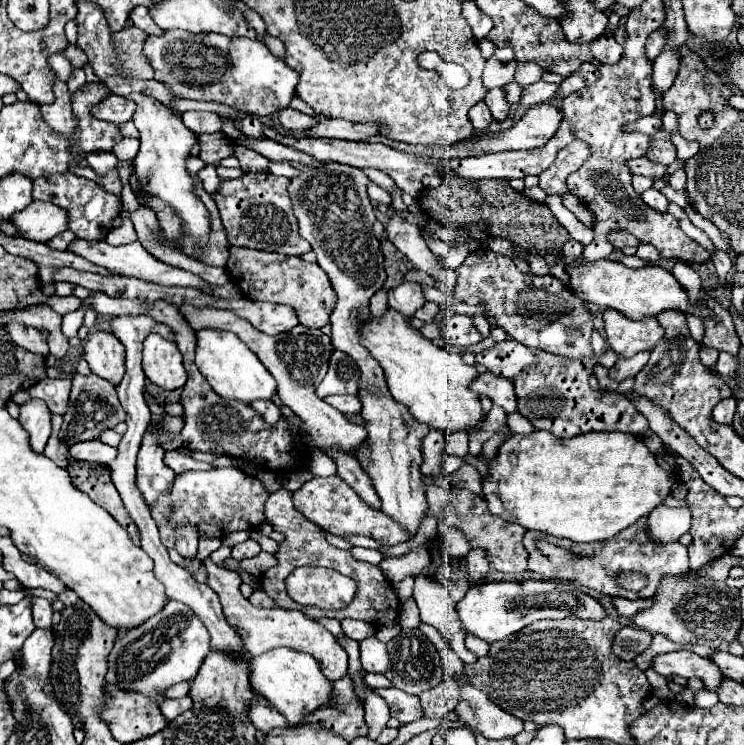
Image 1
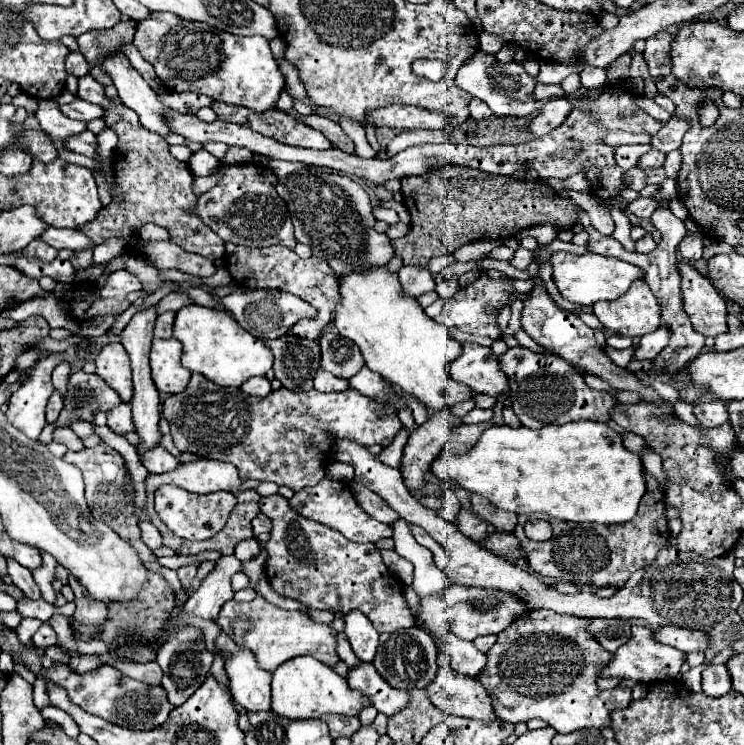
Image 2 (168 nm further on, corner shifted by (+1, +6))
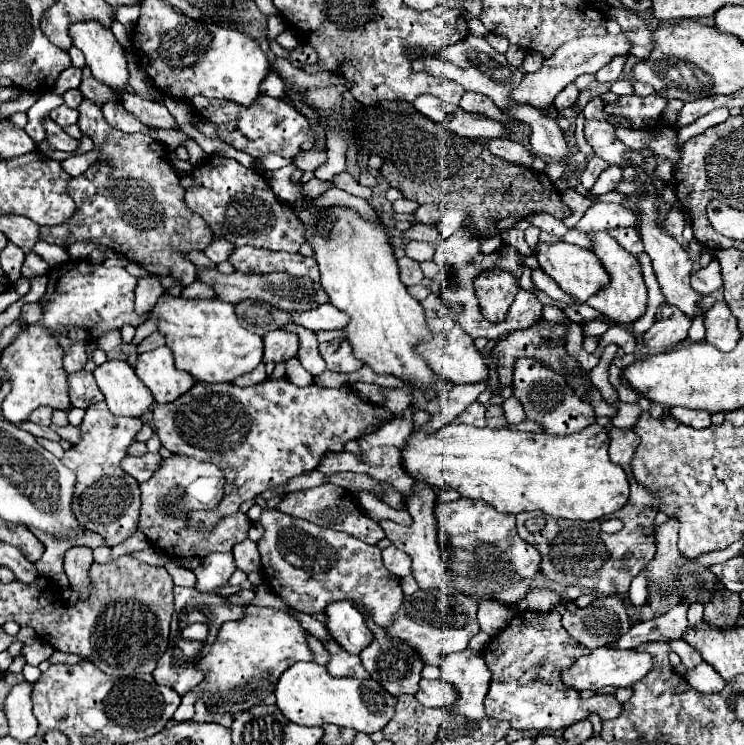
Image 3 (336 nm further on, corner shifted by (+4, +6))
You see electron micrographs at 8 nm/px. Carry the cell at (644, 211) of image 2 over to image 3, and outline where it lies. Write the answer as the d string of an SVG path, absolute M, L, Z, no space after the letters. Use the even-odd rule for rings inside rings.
M594 203L586 209L582 219L574 225L576 231L606 231L612 227L634 227L636 225L636 213L628 207L616 205L616 203Z

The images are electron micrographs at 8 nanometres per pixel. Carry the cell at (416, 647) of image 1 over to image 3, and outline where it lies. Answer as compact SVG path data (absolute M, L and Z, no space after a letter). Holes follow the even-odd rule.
M370 627L372 633L374 633L374 641L372 645L368 645L360 657L362 657L362 663L366 667L366 671L370 673L370 677L374 681L378 681L390 695L398 697L402 693L416 693L418 689L418 683L420 683L420 673L422 673L422 667L424 667L424 661L422 657L418 655L418 651L414 647L410 647L406 641L402 639L396 639L396 637L390 637L384 629L380 627Z

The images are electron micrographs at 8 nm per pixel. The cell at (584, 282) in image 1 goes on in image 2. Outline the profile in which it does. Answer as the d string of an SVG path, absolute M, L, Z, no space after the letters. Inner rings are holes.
M553 253L551 255L551 267L553 267L553 281L559 287L559 293L577 305L593 305L595 301L613 301L619 295L623 295L633 281L643 279L643 271L637 269L631 263L625 263L621 259L597 255L597 253Z

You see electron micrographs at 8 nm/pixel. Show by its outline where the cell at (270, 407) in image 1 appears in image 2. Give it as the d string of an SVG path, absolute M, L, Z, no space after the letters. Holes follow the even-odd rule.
M251 377L251 381L245 381L241 385L241 389L249 395L259 395L259 397L265 397L271 393L271 383L267 377Z

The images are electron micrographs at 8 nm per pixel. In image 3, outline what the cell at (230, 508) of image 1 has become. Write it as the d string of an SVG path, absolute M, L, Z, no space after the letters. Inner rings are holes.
M172 455L164 459L164 465L144 483L140 483L142 491L142 509L138 529L146 533L150 543L162 549L168 557L200 557L204 559L216 551L232 551L232 547L244 539L248 539L250 519L246 513L236 511L234 515L224 517L216 529L208 533L196 533L184 521L176 521L176 515L188 509L212 509L224 497L224 471L214 463L196 461L194 457Z

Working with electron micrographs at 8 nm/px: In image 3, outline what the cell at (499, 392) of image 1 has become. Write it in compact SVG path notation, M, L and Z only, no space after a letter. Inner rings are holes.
M436 317L428 319L430 327L434 329L434 335L420 345L420 353L424 353L424 359L428 365L444 379L456 383L456 385L466 385L466 383L482 383L488 379L488 365L486 357L482 351L474 345L474 337L470 337L456 321L448 317Z

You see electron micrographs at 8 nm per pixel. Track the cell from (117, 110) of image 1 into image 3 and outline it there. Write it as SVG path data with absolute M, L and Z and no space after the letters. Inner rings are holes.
M60 105L60 107L52 109L50 119L52 119L52 121L56 121L60 127L74 125L74 123L78 121L78 109L70 109L70 107L66 107L66 105Z

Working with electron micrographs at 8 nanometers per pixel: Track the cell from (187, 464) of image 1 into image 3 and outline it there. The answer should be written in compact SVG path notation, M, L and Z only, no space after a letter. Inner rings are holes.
M146 453L138 457L128 455L122 461L122 469L128 471L138 483L142 483L142 481L148 481L160 469L160 463L162 463L160 453Z

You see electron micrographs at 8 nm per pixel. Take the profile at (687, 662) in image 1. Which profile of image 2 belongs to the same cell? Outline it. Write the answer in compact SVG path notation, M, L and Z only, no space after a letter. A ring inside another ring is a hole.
M631 625L631 641L627 645L621 645L613 657L609 659L607 667L599 671L599 677L615 677L615 679L635 679L639 683L651 683L659 679L677 679L681 663L685 661L685 653L681 653L675 647L669 645L659 645L653 641L653 631L641 625Z

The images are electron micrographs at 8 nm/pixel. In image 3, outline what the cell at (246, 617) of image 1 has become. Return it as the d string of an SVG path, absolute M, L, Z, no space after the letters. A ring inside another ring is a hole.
M246 605L242 619L222 623L216 643L200 661L200 669L204 669L204 685L192 691L210 689L212 703L216 705L212 713L234 715L240 709L262 703L262 699L274 691L280 673L296 661L314 661L314 653L308 647L308 631L300 621L274 607Z

